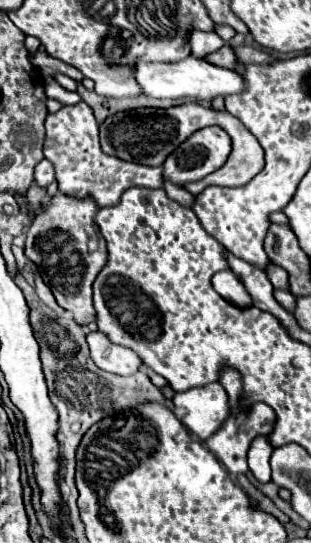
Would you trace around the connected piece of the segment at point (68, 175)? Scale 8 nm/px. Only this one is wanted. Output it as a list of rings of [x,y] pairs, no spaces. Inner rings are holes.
[[[87,103],[65,105],[57,113],[49,113],[45,119],[45,157],[55,167],[55,179],[59,183],[59,191],[67,195],[91,195],[95,197],[99,207],[115,205],[123,191],[129,187],[145,187],[148,189],[162,188],[164,184],[163,167],[149,167],[139,163],[129,163],[111,155],[105,155],[99,145],[97,121],[93,109]]]

